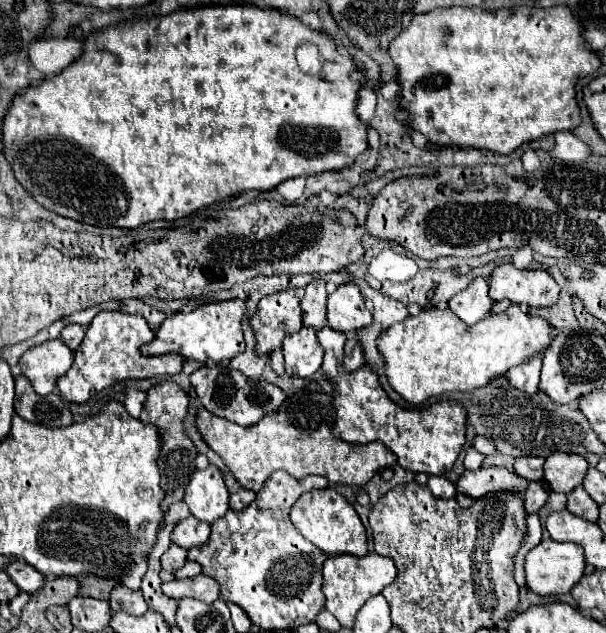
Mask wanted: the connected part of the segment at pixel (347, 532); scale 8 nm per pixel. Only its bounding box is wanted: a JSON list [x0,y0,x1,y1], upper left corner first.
[290,488,368,556]

